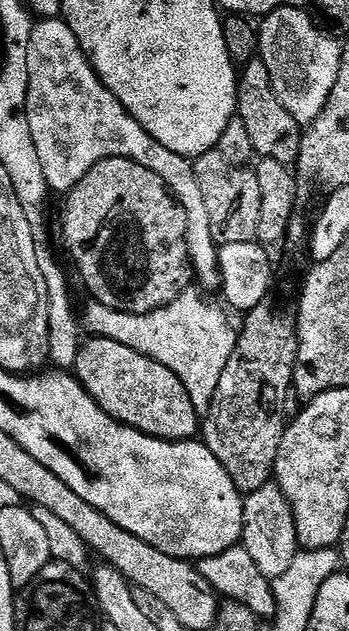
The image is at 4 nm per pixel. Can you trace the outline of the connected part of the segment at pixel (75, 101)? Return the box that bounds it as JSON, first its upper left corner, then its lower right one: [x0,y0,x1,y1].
[27,17,220,290]

